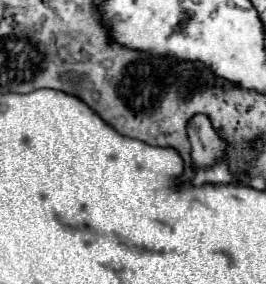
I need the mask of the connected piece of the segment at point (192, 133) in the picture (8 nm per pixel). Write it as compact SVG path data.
M195 115L187 123L187 133L191 141L191 157L197 169L213 165L225 157L225 141L211 127L207 115Z

